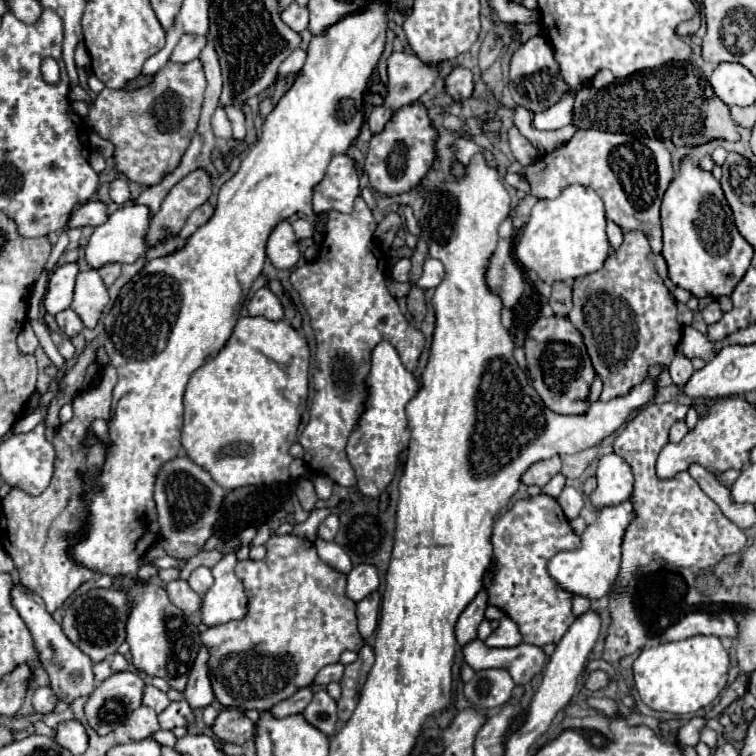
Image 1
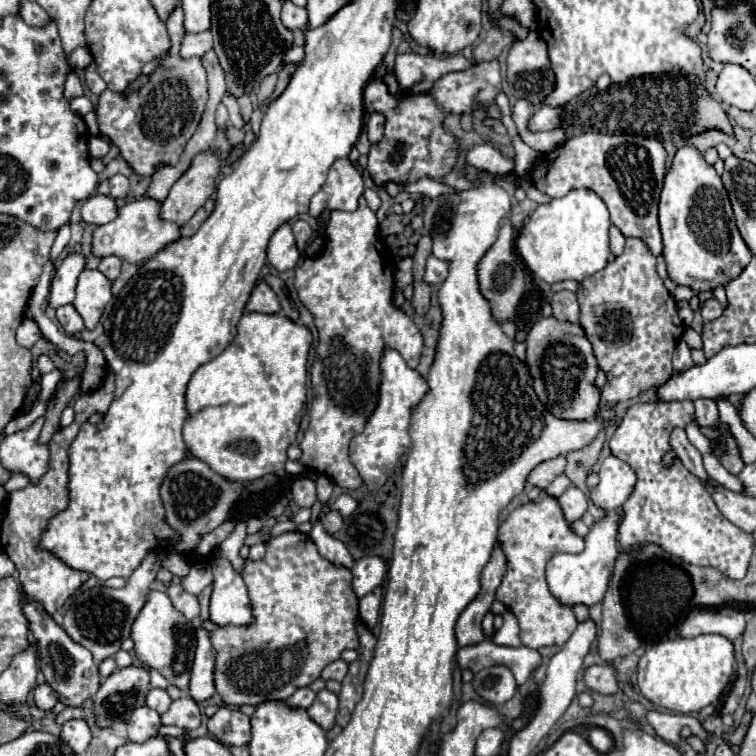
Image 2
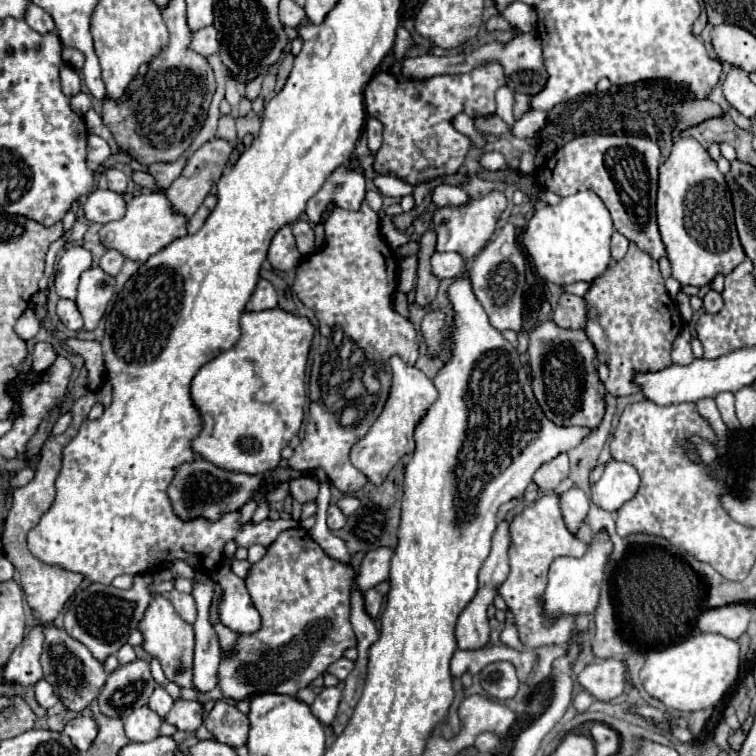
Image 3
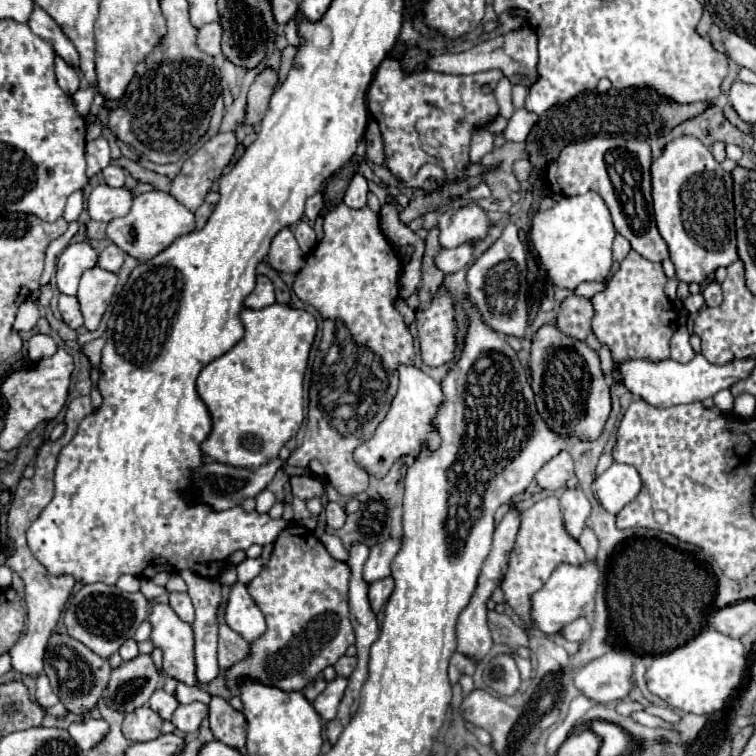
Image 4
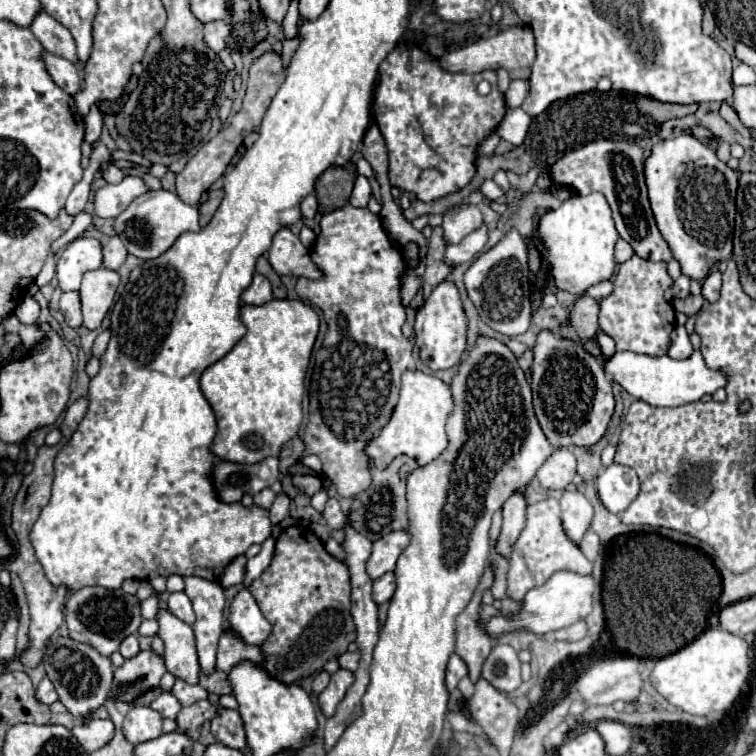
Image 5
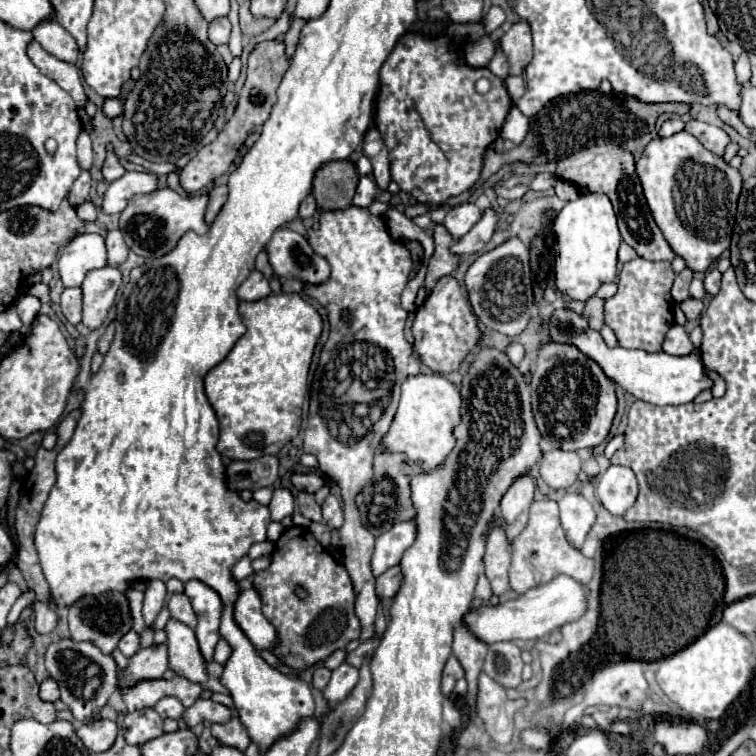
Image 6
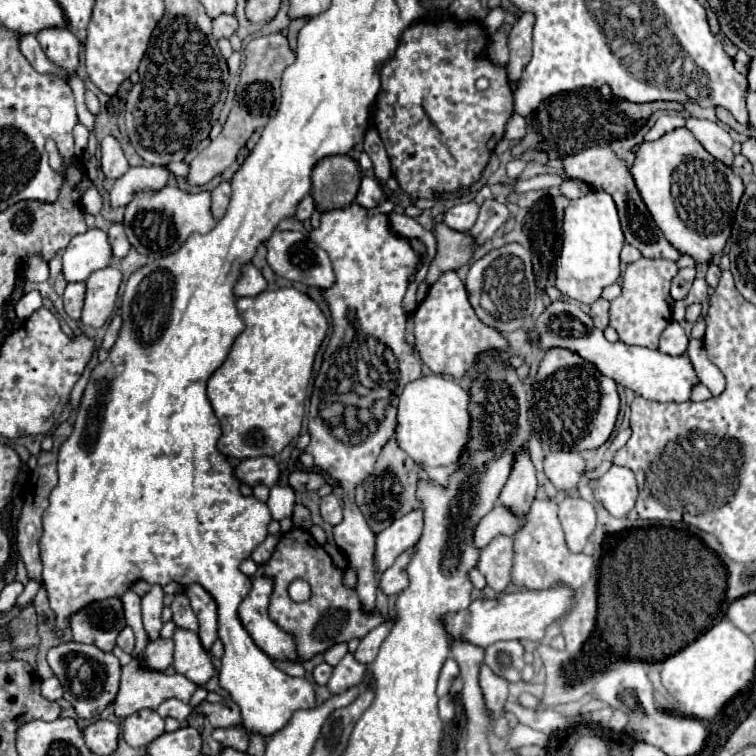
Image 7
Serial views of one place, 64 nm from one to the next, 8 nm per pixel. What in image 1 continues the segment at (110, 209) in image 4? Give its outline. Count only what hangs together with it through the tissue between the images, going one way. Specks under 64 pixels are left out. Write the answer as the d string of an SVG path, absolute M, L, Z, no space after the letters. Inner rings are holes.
M86 202L84 206L80 206L76 212L70 214L68 218L68 228L82 228L82 226L100 226L100 222L106 222L108 214L106 214L106 204L104 202Z

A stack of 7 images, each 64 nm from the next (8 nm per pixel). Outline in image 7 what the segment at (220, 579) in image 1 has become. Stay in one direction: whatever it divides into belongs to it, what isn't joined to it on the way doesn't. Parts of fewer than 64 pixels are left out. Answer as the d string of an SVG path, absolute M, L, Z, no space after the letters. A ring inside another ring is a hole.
M258 576L252 582L248 596L238 606L238 618L254 644L272 658L280 660L296 660L294 638L278 628L268 618L268 596L272 592L272 580Z

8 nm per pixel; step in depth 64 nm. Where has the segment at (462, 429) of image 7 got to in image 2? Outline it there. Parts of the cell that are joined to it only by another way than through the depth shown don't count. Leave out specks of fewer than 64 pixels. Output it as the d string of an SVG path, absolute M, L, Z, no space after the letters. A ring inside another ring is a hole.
M388 346L382 350L380 356L380 374L382 380L378 390L378 406L368 418L364 430L350 440L350 462L360 472L360 478L370 492L378 492L382 488L400 456L410 450L410 410L428 392L426 380L416 370L408 368L404 358L400 358L400 354Z

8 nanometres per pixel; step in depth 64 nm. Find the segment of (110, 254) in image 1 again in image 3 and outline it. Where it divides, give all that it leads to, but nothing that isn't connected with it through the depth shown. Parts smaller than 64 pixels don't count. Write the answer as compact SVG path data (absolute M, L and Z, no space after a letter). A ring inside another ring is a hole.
M148 192L148 194L134 196L126 204L124 218L104 224L98 232L98 236L100 236L100 242L104 248L108 248L108 250L114 248L120 254L124 254L124 258L128 258L128 260L146 262L150 256L158 254L172 240L186 236L186 222L188 222L186 218L180 218L180 214L172 212L170 202L164 194Z

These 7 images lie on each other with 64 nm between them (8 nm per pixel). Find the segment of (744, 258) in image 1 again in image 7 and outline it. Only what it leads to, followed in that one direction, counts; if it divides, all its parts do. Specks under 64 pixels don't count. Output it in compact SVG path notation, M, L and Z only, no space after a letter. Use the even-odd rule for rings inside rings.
M678 128L656 142L644 142L630 172L656 226L680 254L692 256L696 264L722 254L744 184L730 166L708 154L690 130Z

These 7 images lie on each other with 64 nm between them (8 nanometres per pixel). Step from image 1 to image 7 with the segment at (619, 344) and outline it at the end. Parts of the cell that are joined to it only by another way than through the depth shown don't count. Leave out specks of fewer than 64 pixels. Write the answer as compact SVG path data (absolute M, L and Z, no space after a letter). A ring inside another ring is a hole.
M636 260L622 272L622 294L610 302L610 326L618 332L620 342L628 346L658 348L660 334L672 320L672 310L668 304L670 282L678 274L676 262L672 260Z

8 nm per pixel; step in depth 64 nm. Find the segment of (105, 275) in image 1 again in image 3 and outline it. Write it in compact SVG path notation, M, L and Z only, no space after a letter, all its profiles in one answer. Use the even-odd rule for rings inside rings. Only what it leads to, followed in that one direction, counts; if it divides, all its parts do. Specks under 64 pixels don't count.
M106 250L106 254L100 260L100 268L110 276L116 276L120 272L122 264L124 264L124 256L116 250Z

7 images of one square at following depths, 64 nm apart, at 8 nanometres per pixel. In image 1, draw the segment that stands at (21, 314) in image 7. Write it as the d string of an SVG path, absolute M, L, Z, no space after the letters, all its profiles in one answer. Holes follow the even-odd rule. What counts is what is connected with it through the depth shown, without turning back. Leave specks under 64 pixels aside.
M30 324L24 326L24 330L18 336L18 348L22 354L34 354L34 350L38 348L38 338L34 334L34 330L30 328Z

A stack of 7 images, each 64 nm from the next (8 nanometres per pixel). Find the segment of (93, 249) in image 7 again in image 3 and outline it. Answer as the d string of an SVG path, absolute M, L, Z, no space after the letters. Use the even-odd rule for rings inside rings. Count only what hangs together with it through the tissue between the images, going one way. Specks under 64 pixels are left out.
M82 246L68 248L62 254L62 258L58 262L56 276L54 276L54 292L58 294L58 298L74 300L78 278L90 266L92 266L92 254L88 250L84 250Z

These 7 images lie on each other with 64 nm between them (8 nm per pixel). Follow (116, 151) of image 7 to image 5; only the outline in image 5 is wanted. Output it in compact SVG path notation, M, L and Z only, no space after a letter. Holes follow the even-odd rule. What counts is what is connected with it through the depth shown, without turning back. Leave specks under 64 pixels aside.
M110 164L108 168L104 168L104 170L102 170L102 178L104 178L108 184L118 184L118 182L122 182L124 174L122 174L122 170L120 170L118 166Z

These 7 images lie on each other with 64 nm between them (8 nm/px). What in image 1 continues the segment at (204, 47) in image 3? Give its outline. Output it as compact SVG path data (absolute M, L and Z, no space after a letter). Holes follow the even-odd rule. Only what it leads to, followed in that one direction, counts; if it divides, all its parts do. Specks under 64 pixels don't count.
M184 34L180 38L180 42L176 44L172 56L170 56L170 62L178 62L178 64L186 64L186 62L192 62L200 56L200 50L204 48L204 42L206 42L206 36L200 38L200 36L192 36L192 34Z

